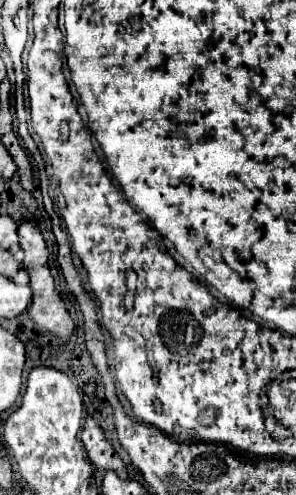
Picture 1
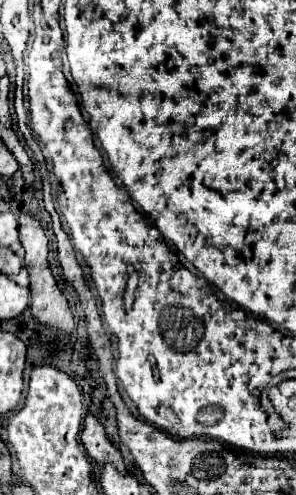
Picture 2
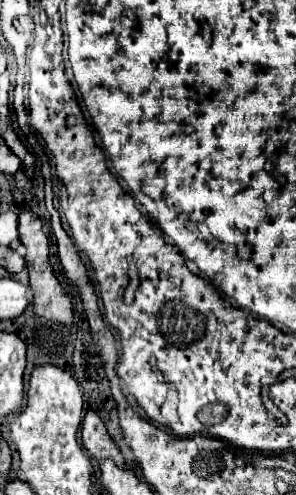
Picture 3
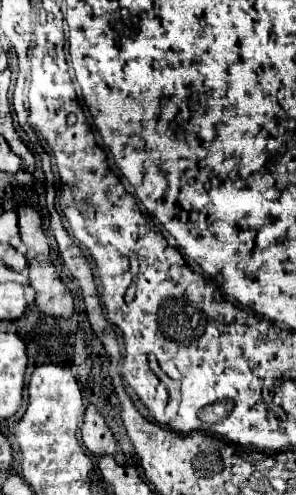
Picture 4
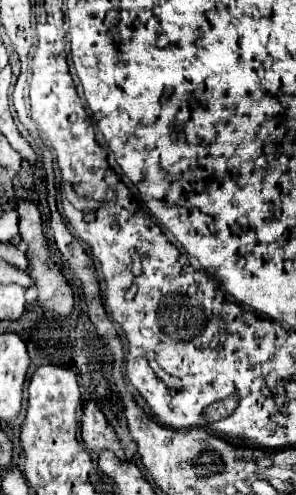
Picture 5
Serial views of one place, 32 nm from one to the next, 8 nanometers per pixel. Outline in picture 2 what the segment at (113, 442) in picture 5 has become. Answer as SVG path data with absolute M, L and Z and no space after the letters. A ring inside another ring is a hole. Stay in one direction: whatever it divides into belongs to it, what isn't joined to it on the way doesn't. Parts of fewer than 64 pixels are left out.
M86 414L80 438L82 438L82 444L84 444L86 452L90 454L90 458L94 458L94 462L98 462L100 466L112 462L120 472L126 472L122 454L120 454L120 452L114 448L114 444L108 440L106 430L104 430L104 426L98 422L96 416Z

